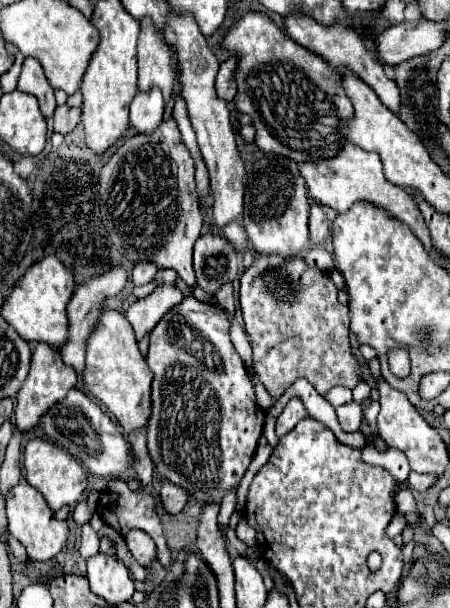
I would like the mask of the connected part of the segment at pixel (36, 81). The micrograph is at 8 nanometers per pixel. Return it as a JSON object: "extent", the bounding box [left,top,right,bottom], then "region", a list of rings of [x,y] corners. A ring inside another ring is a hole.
{"extent":[17,58,57,118],"region":[[[25,58],[23,60],[23,70],[19,76],[17,90],[35,96],[39,100],[39,106],[41,106],[41,112],[45,114],[45,118],[53,116],[53,110],[57,106],[55,96],[53,96],[53,88],[47,82],[43,66],[37,58]]]}

